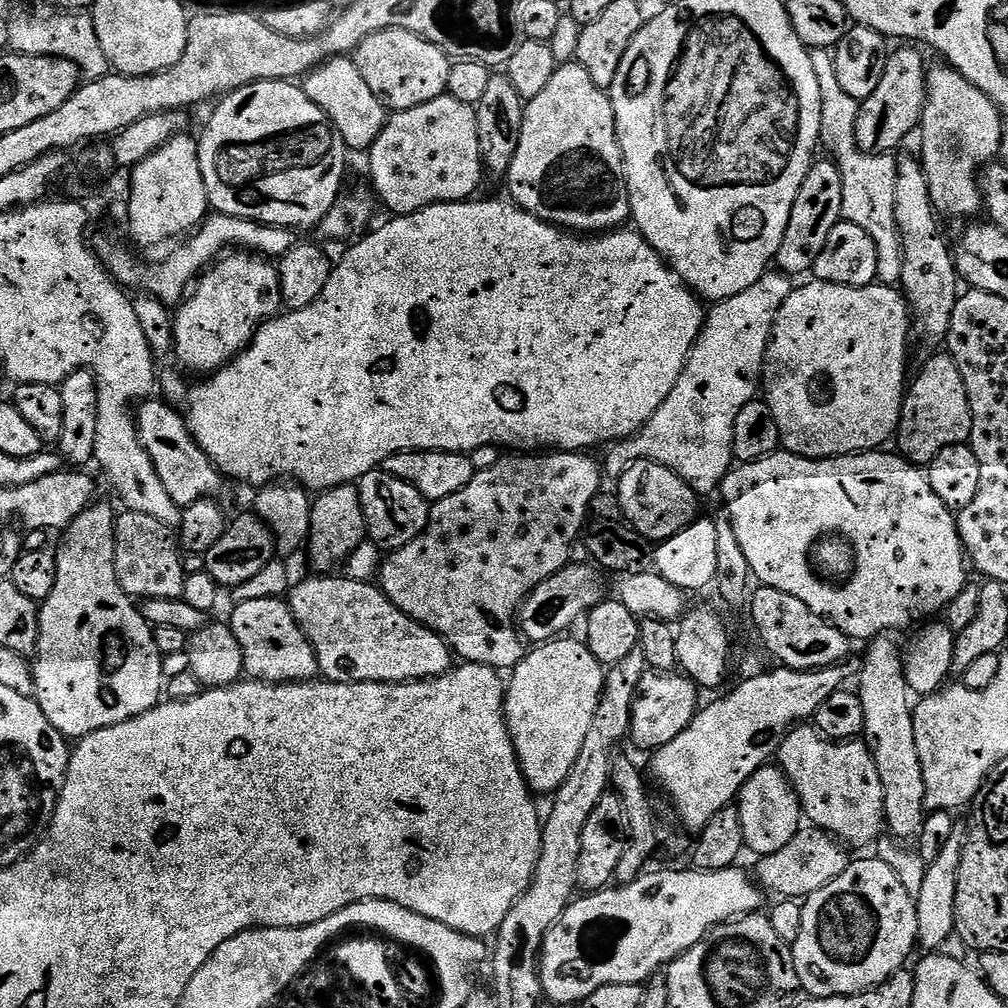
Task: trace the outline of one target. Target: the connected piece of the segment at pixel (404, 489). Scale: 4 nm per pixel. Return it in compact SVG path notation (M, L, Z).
M377 470L366 474L358 481L362 514L368 527L366 536L371 543L379 544L381 549L395 550L414 542L418 534L428 524L430 501L410 482L402 482L402 478L394 478L394 474Z

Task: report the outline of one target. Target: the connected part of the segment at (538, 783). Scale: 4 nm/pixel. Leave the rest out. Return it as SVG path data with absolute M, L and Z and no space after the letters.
M568 638L550 640L543 644L535 645L531 650L525 651L522 662L518 662L518 666L511 669L509 676L512 677L507 677L506 680L506 691L504 693L504 717L506 718L506 726L508 727L510 738L512 739L512 745L516 751L516 757L520 759L520 769L524 775L524 781L527 782L529 788L536 794L540 794L540 792L555 794L562 786L562 782L566 782L570 770L574 770L574 761L577 760L578 753L582 751L582 741L586 739L586 734L590 731L590 722L594 722L594 714L598 710L600 695L604 692L604 677L606 675L605 665L600 664L598 658L594 658L594 654L590 654L587 643L585 643L583 639L564 639Z

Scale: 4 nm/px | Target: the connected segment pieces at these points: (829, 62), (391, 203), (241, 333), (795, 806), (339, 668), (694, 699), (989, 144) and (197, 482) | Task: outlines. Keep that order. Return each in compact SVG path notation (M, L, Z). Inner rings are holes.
M826 48L811 49L814 75L818 78L818 90L822 94L822 126L820 144L828 147L831 159L836 161L842 174L842 220L866 230L878 250L877 281L882 284L899 285L902 246L898 234L898 222L894 222L894 178L896 156L875 156L858 150L858 138L854 138L854 126L858 126L860 101L850 98L838 83L834 70L832 52Z
M447 94L405 112L392 112L367 156L368 168L372 171L371 187L379 203L381 200L392 211L393 217L421 212L431 204L454 204L473 199L479 193L476 191L480 183L486 180L484 159L478 146L476 109Z
M247 250L233 251L215 261L191 289L187 299L175 309L177 312L176 321L172 324L172 336L176 339L176 356L192 372L214 373L244 351L256 337L257 328L273 316L281 315L283 308L284 299L277 265L271 259Z
M776 766L758 769L740 787L738 807L742 818L744 847L749 853L752 851L756 858L782 850L782 846L786 846L786 842L790 842L790 838L794 838L794 834L802 827L800 799L788 777Z
M316 574L313 580L304 580L291 589L287 597L298 626L312 644L320 663L319 675L334 684L411 684L429 680L450 671L454 666L454 653L437 632L410 618L388 595L372 582L354 582L336 574Z
M679 671L644 672L632 707L631 743L636 743L638 747L645 748L645 753L651 754L657 748L666 746L666 742L678 738L678 734L682 734L686 726L690 726L690 722L700 711L700 695L702 692L698 685Z
M951 66L933 67L928 73L928 97L924 103L924 113L920 119L920 167L926 174L930 186L930 198L941 217L972 216L982 208L982 184L978 177L983 169L993 163L1000 155L1000 143L1006 131L1005 117L996 103L978 86L974 86L961 72Z
M149 398L143 401L142 407L136 412L136 429L144 444L146 454L150 454L150 462L154 462L154 470L158 470L158 478L162 478L162 486L166 486L170 498L174 498L174 502L182 510L189 508L199 500L219 501L220 495L230 487L229 481L217 470L214 462L210 462L210 458L202 450L202 446L198 446L196 439L190 434L183 415L171 403L165 402L163 399L160 399L161 401L156 399Z

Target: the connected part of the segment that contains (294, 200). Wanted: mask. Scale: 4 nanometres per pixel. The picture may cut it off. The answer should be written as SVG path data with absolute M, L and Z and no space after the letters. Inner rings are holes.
M255 80L253 84L242 86L236 92L227 93L216 106L212 117L208 120L208 125L204 128L204 133L198 136L198 158L202 166L202 178L206 182L209 205L222 216L237 216L259 224L269 224L289 230L297 230L296 228L319 229L322 218L326 218L326 214L330 214L330 210L342 195L340 187L344 184L344 167L348 164L348 156L350 157L349 149L344 147L342 134L338 134L334 122L330 122L328 115L322 110L318 110L318 106L314 106L314 102L310 102L310 98L304 93L303 87L299 83L291 80Z

